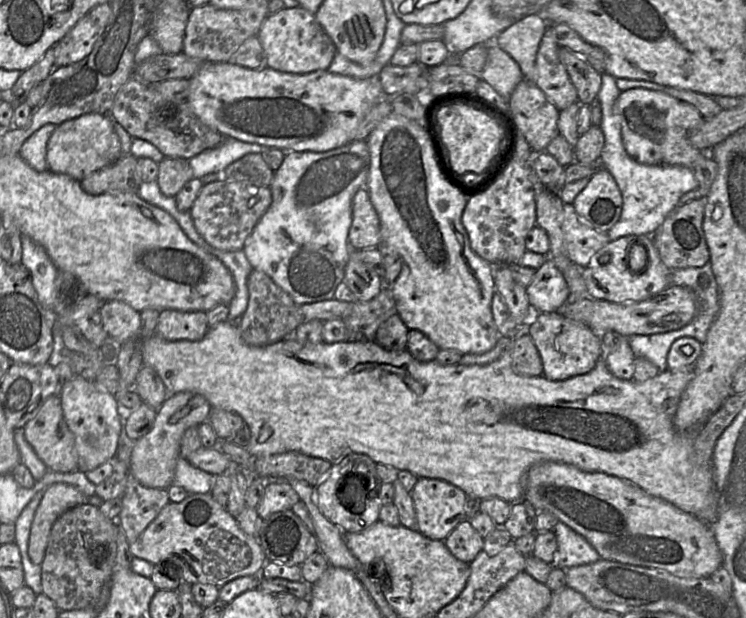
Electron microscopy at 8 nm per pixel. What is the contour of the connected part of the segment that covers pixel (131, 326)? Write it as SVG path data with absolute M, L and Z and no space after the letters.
M107 301L100 309L101 323L108 337L123 344L141 326L140 313L121 301Z

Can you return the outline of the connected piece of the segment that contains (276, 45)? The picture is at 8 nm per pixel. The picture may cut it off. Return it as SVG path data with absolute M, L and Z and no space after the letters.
M301 6L285 7L275 14L269 14L257 36L266 56L267 67L281 72L304 74L326 70L337 53L315 16Z

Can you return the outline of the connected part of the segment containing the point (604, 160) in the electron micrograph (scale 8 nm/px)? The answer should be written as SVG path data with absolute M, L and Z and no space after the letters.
M607 73L602 74L602 85L596 102L602 109L600 128L604 133L605 144L599 163L613 175L623 197L620 219L607 232L610 241L630 235L653 235L666 217L681 204L682 196L699 186L693 168L642 164L631 157L624 147L621 125L618 117L614 115L613 105L622 91L633 88L651 90L651 85L653 82L650 81L614 78Z

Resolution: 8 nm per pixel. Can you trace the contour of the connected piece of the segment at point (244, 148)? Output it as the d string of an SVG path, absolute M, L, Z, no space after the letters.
M225 138L220 145L207 149L188 161L193 178L201 179L210 173L223 173L230 164L247 154L261 153L265 156L269 149L257 143Z

